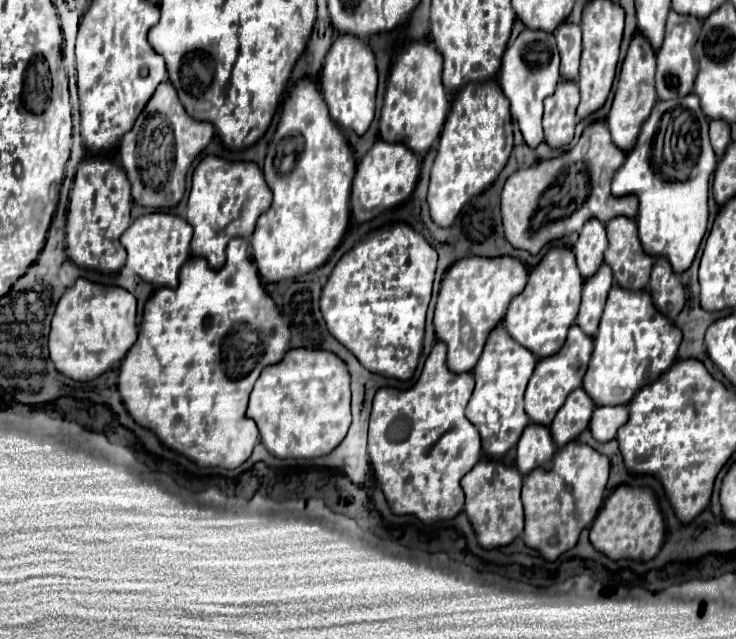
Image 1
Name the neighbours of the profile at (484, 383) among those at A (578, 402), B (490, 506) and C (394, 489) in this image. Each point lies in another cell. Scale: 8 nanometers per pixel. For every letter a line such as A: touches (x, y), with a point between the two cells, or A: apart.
A: apart
B: touches (493, 459)
C: touches (469, 420)

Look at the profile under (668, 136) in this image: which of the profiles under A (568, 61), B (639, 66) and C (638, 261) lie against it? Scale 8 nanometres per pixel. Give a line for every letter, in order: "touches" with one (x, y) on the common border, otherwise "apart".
A: apart
B: touches (641, 126)
C: touches (640, 241)

